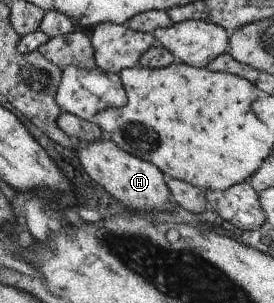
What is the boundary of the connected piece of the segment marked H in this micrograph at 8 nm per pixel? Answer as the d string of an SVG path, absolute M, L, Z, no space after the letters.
M104 137L94 144L80 142L78 158L88 172L88 176L95 180L108 192L128 208L128 210L140 210L140 212L154 212L154 210L170 210L176 203L171 198L171 193L162 177L163 172L150 161L141 159L124 149L121 149L114 141Z

